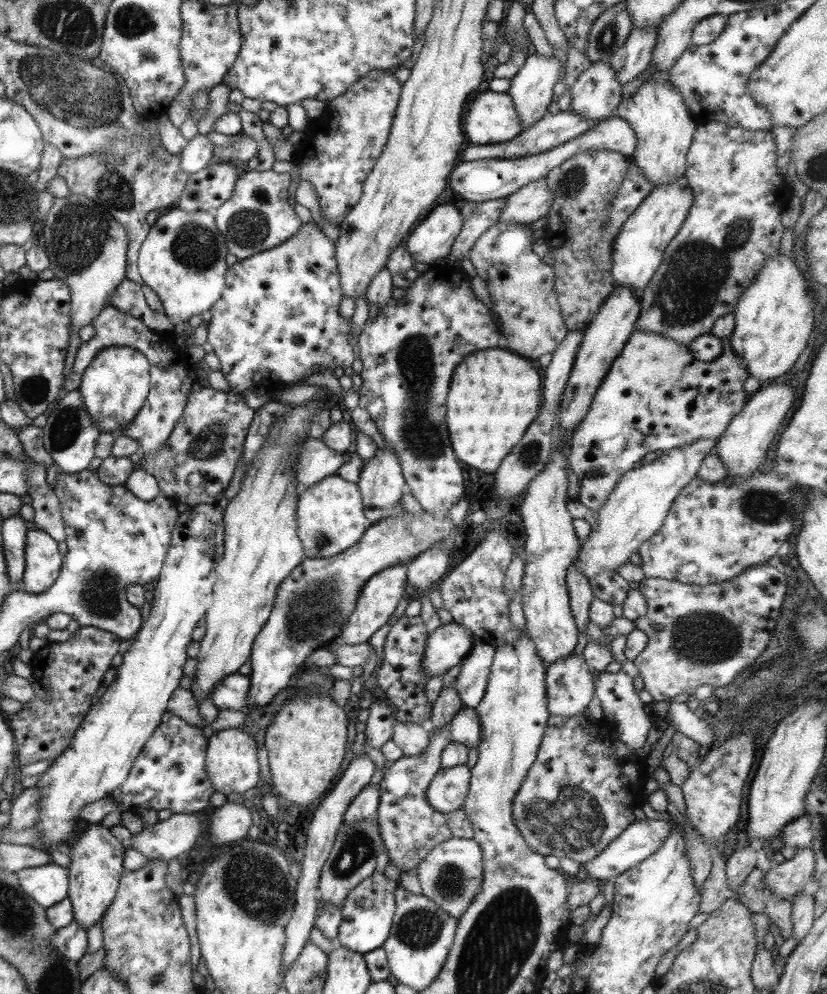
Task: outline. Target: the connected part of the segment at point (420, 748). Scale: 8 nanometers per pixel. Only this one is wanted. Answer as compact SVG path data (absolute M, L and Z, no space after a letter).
M397 720L393 723L391 740L409 757L425 751L429 738L428 727L421 724L401 723Z

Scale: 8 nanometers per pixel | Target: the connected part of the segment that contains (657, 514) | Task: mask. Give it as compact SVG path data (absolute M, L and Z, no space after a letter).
M699 439L671 448L650 464L621 475L607 500L595 512L597 527L591 529L589 537L579 544L579 552L572 563L575 569L583 573L587 580L599 571L617 572L617 567L629 561L629 557L637 553L639 545L661 527L675 496L696 478L703 458L713 454L711 448L715 443L711 439Z

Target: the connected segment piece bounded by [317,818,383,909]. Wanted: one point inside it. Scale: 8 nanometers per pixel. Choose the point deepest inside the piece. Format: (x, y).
(352, 858)

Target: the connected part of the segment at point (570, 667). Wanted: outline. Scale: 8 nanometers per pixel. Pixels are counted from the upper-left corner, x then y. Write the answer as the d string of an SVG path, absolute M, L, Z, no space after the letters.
M574 653L549 664L544 678L546 707L549 715L567 717L587 712L587 704L594 695L594 677L589 673L589 669L584 663L583 657Z

